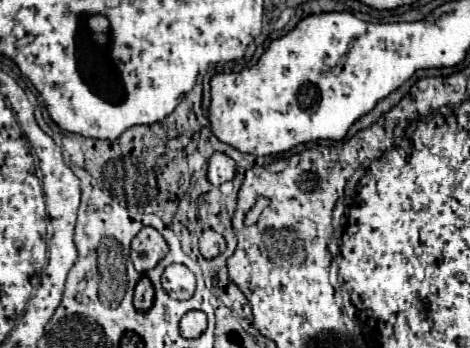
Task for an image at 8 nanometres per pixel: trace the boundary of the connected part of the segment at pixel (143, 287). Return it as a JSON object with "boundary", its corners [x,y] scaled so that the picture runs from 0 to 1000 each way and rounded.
{"boundary":[[[298,793],[289,833],[285,833],[285,879],[298,897],[311,897],[311,891],[319,891],[323,868],[328,868],[328,828],[323,828],[315,793]]]}

